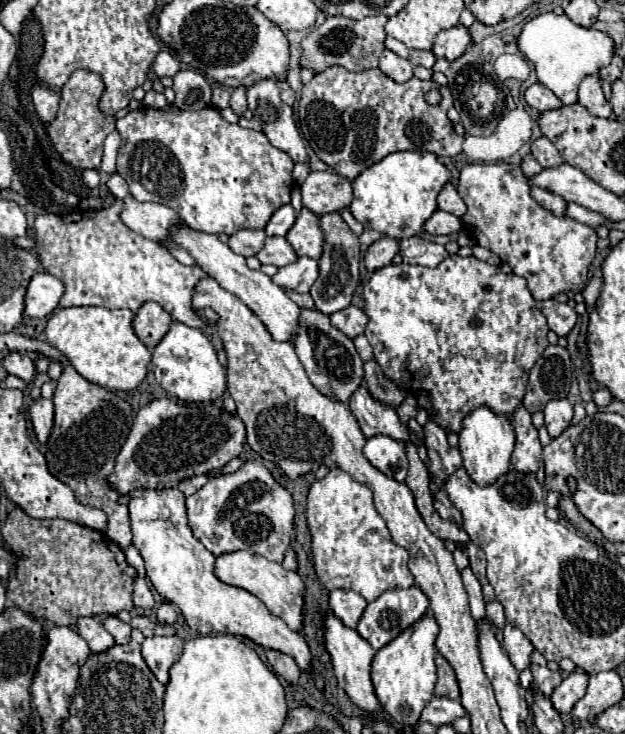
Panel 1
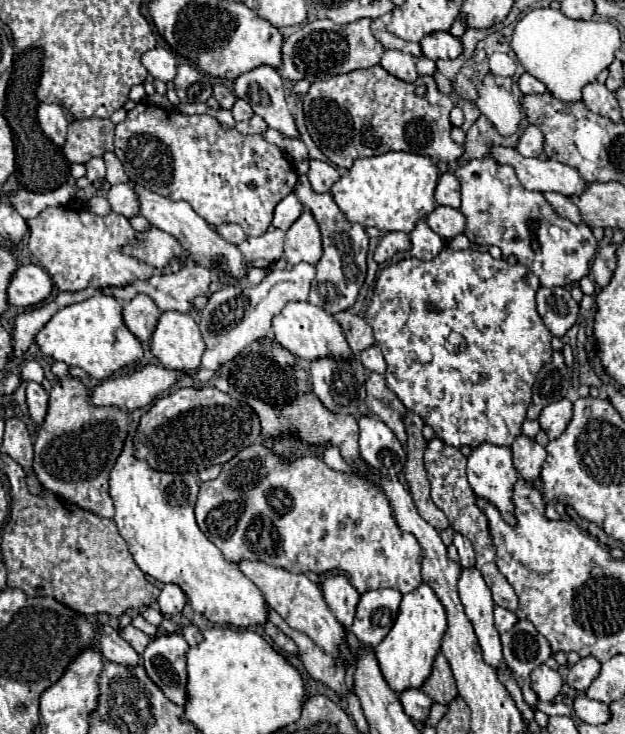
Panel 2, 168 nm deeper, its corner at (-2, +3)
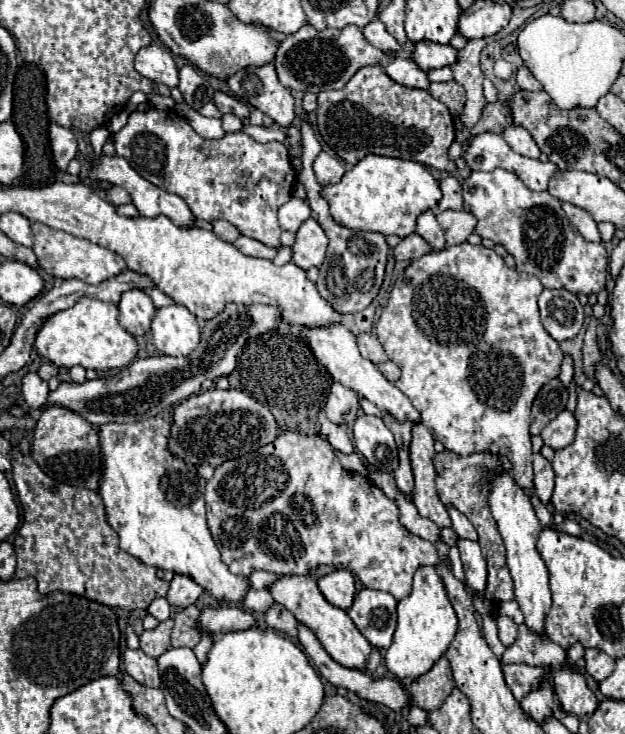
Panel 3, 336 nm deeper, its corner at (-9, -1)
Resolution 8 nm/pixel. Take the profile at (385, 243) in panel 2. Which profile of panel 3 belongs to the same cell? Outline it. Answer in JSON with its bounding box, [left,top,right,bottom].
[394,233,432,261]

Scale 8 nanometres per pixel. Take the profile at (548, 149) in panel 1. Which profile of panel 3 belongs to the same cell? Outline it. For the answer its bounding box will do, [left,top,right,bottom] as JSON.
[502,125,540,159]

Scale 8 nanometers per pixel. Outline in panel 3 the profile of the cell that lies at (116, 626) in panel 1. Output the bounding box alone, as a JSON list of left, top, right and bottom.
[140,619,174,659]

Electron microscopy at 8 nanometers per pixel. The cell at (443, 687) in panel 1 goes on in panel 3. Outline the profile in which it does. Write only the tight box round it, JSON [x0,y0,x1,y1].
[406,657,454,711]

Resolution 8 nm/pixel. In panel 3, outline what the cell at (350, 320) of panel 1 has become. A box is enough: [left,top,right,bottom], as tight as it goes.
[358,333,388,365]

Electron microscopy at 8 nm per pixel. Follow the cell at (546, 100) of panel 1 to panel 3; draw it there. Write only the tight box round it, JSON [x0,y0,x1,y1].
[516,65,542,91]

